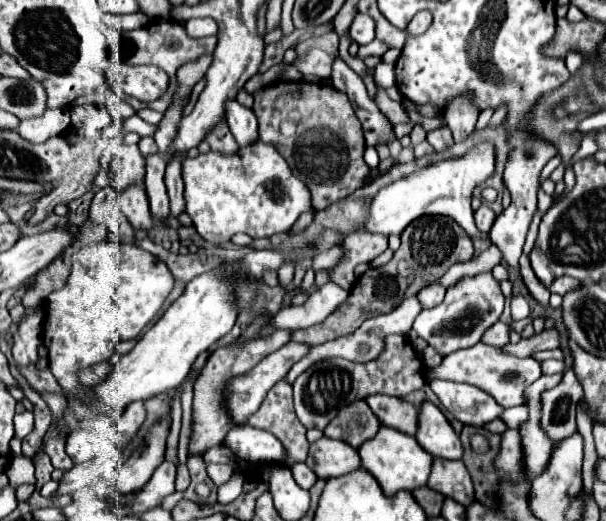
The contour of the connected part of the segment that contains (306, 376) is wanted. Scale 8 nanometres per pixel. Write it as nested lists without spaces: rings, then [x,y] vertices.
[[[389,336],[385,352],[381,352],[381,356],[373,362],[355,364],[343,358],[329,358],[305,370],[293,384],[295,414],[305,428],[325,430],[325,426],[337,416],[339,408],[343,408],[343,404],[351,404],[351,400],[363,400],[371,394],[401,398],[423,386],[425,366],[411,346],[411,340],[407,336]]]

